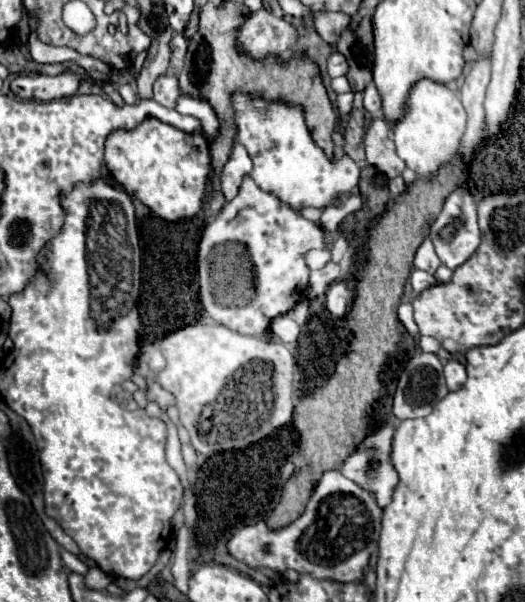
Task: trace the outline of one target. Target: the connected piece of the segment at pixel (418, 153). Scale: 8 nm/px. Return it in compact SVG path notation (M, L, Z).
M422 80L416 82L410 92L404 118L392 124L392 140L396 144L398 156L406 162L410 170L414 170L424 180L434 180L438 170L460 152L464 128L466 128L466 110L460 102L458 92L450 90L444 84Z

